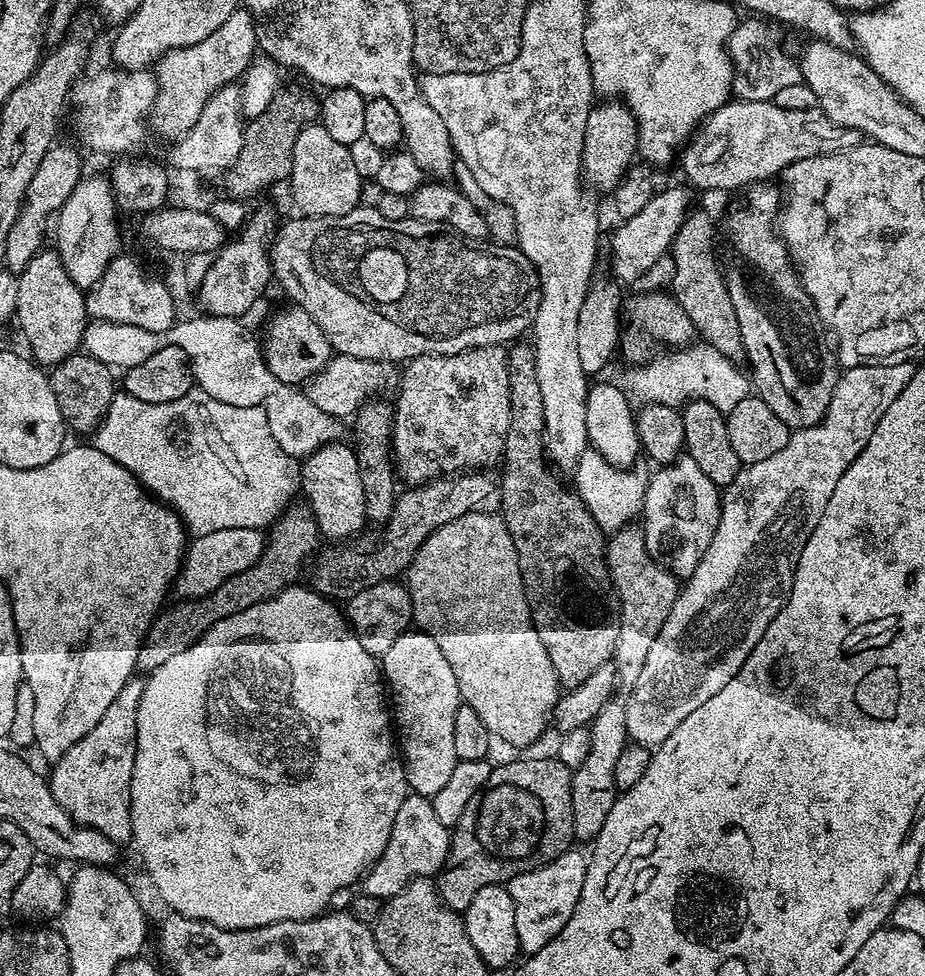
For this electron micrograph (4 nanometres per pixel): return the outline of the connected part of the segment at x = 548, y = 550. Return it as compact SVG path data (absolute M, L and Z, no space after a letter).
M513 343L507 351L511 412L502 457L506 466L502 482L498 484L502 506L500 514L514 539L524 593L528 608L532 611L532 621L538 630L538 638L542 638L542 646L546 646L546 654L550 654L550 666L554 666L554 674L565 689L570 689L586 682L586 678L590 678L598 666L609 663L615 657L620 629L620 602L608 573L605 531L594 521L579 493L571 487L566 488L552 474L553 469L544 450L545 410L538 383L536 351L533 345L524 343Z

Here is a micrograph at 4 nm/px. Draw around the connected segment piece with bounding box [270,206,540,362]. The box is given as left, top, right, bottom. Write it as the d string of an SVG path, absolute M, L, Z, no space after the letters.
M359 207L353 212L328 214L321 218L316 214L308 214L304 220L292 220L284 229L275 233L270 244L270 259L275 283L284 287L293 305L299 306L322 326L322 334L332 344L333 353L341 356L353 356L363 360L382 360L385 362L407 362L416 356L453 356L459 352L469 352L471 348L491 348L504 346L509 342L521 339L524 331L533 327L536 311L540 305L540 276L536 267L522 254L519 247L507 244L494 244L487 239L471 240L465 236L457 236L450 228L439 224L427 224L424 220L406 218L406 274L408 278L422 280L422 332L392 324L386 316L370 316L358 310L350 310L356 306L352 288L354 280L336 272L338 264L354 264L358 266L358 232L354 230L354 214L356 220L370 224L374 230L384 230L389 219L383 211Z

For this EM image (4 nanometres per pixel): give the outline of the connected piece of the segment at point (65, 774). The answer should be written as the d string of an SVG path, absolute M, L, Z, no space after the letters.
M130 679L122 686L98 726L94 726L86 738L74 742L74 746L51 765L52 776L47 777L48 789L62 810L69 812L77 824L86 824L106 834L117 846L127 845L132 838L130 778L138 742L138 702L142 702L145 685L145 681L139 679Z

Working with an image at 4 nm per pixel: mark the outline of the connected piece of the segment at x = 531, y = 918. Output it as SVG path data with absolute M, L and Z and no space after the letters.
M569 850L541 868L518 874L506 887L514 898L514 926L518 930L521 953L531 954L542 950L570 922L574 906L578 906L582 894L582 882L586 882L589 857L577 850Z

